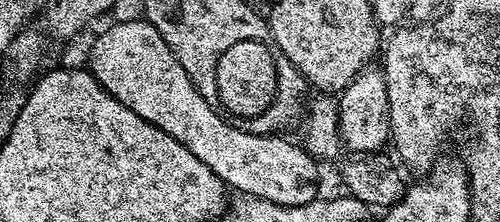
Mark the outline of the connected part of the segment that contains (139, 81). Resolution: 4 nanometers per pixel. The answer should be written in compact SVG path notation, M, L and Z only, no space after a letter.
M135 16L130 25L118 25L110 34L100 37L94 50L95 71L91 73L92 76L116 100L137 112L137 116L185 144L185 148L189 148L189 152L193 152L193 156L204 162L232 191L252 194L255 198L264 198L282 206L300 206L314 200L320 193L319 166L315 163L318 161L298 141L290 142L287 136L272 136L266 132L251 133L239 126L230 126L218 114L218 109L201 96L185 69L178 63L169 44L165 44L163 35L157 32L157 28L153 28L151 22L139 16Z

